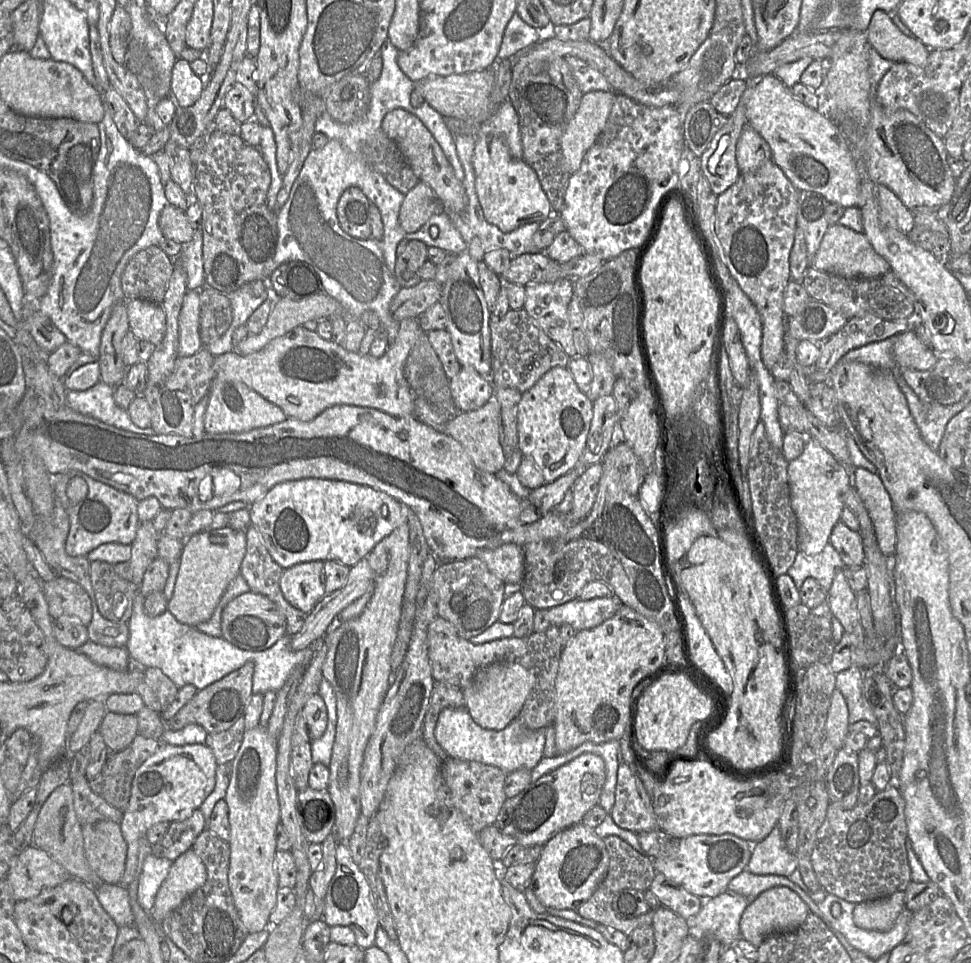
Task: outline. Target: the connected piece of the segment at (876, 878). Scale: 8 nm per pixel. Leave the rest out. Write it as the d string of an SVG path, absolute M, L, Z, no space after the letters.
M895 783L877 792L867 803L858 803L854 808L846 810L839 805L829 803L825 819L817 831L811 864L821 887L829 894L848 902L859 904L904 891L911 881L906 839L908 831L905 818L905 800Z

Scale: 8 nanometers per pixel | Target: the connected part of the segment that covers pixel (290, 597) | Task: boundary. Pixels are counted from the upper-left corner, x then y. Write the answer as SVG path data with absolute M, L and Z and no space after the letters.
M309 561L284 569L280 590L293 607L309 614L325 596L323 561Z

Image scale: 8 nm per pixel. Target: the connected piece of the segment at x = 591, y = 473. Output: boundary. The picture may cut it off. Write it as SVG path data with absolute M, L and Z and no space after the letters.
M602 462L588 466L578 476L572 487L571 517L575 521L584 519L591 511L599 489L599 481L603 474Z

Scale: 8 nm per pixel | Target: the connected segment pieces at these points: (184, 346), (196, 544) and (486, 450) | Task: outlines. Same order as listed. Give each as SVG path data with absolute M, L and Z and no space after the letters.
M190 290L183 299L178 317L179 357L192 356L202 349L200 339L200 291Z
M229 526L190 537L184 545L176 585L167 607L175 619L193 627L208 621L230 582L240 574L245 553L245 531Z
M494 398L479 409L456 412L446 423L443 432L463 446L478 469L495 474L504 468L506 458L500 443L500 406Z

